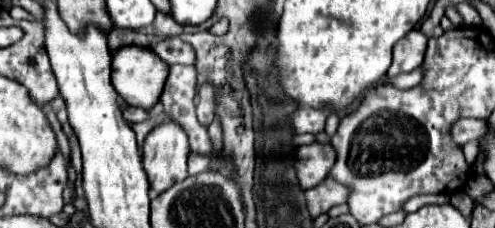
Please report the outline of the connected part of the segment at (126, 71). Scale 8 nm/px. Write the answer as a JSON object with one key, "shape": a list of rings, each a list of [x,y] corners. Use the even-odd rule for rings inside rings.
{"shape":[[[126,45],[112,59],[112,85],[114,85],[116,93],[128,105],[142,107],[142,109],[150,111],[162,95],[162,87],[166,83],[168,69],[170,67],[166,63],[162,63],[162,59],[158,59],[158,55],[154,55],[152,49],[140,47],[140,45]]]}

